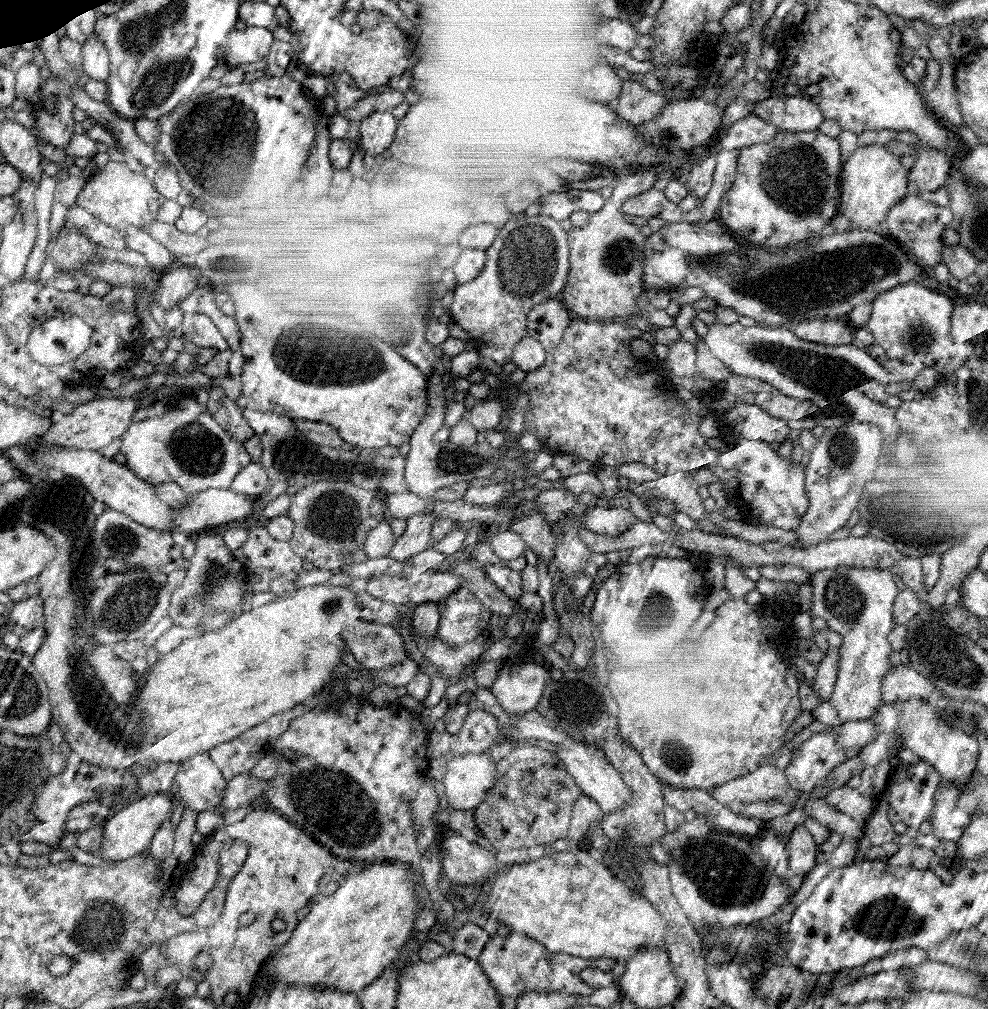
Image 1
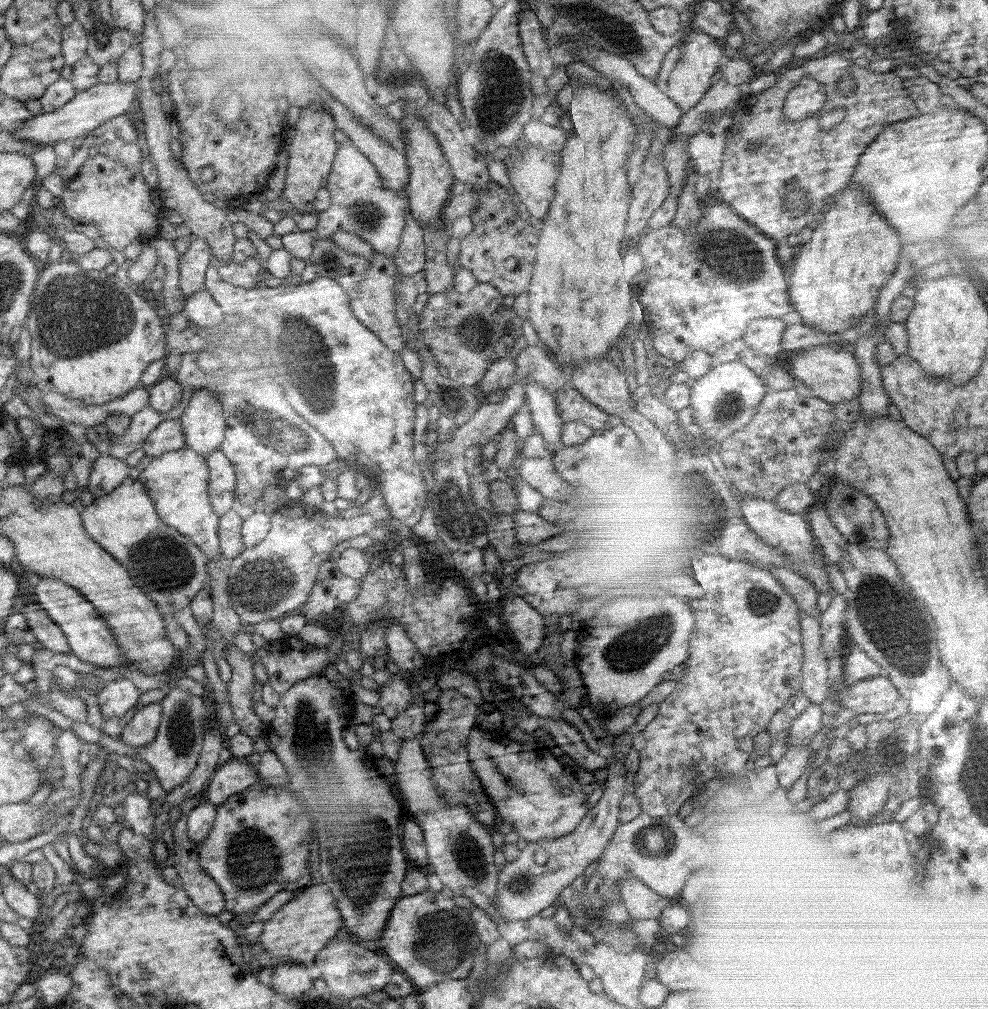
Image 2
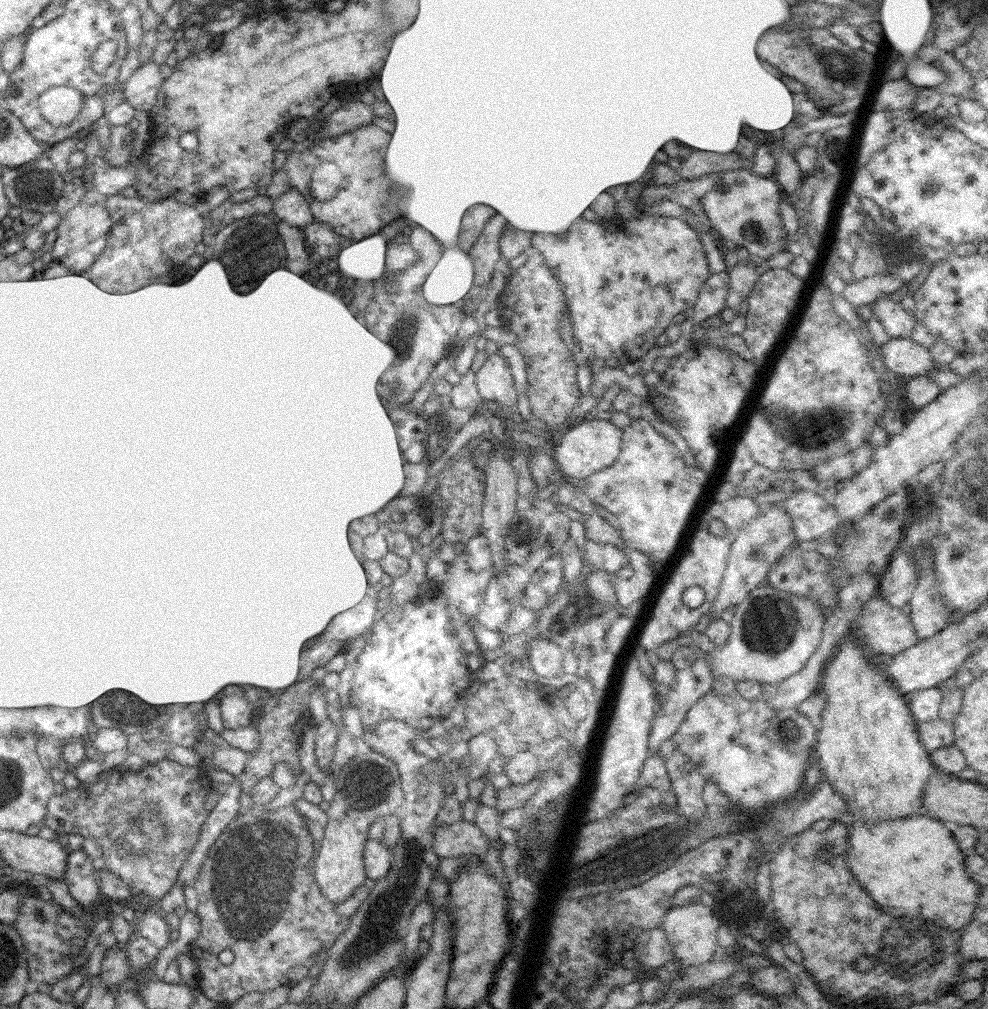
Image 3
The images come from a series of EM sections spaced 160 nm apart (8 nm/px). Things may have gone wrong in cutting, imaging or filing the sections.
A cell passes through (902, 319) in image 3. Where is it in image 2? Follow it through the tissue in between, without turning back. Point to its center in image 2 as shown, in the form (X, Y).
(795, 763)

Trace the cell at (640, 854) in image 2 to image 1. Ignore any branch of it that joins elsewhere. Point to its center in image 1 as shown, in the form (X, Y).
(856, 603)

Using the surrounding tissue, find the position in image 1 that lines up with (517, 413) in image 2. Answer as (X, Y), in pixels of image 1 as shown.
(426, 545)

